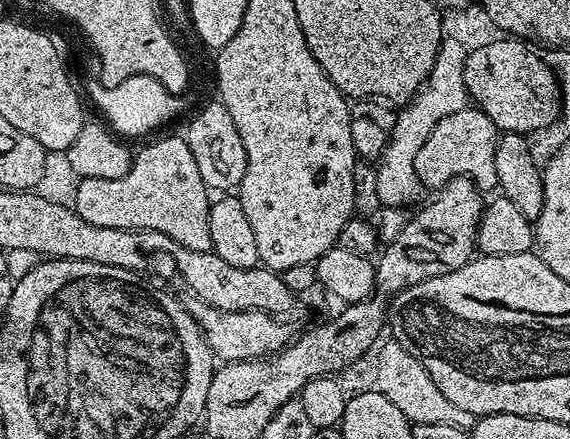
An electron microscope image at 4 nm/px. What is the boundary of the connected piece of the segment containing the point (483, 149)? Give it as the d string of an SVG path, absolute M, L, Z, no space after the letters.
M466 106L463 110L455 110L455 114L447 114L447 118L427 134L427 142L419 146L419 154L415 154L415 174L419 174L422 185L430 190L466 176L482 193L492 193L497 188L495 152L498 135L495 122L491 122L481 108Z

